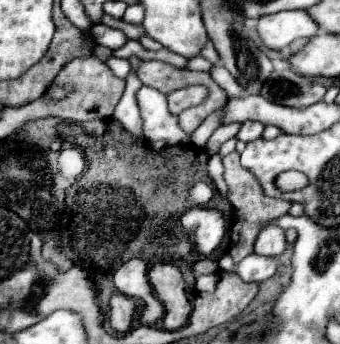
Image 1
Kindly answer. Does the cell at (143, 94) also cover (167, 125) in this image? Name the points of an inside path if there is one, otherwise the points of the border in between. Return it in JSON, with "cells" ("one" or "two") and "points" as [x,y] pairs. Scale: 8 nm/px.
{"cells":"one","points":[[158,110]]}

